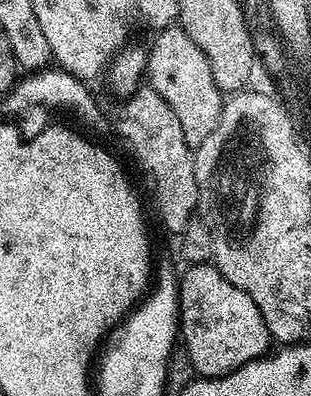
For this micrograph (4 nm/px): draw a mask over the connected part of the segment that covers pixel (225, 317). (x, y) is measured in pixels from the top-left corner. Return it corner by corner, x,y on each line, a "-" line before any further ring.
213,263
192,264
181,273
178,282
178,319
180,321
180,340
187,354
192,358
192,366
199,377
227,376
229,372
235,372
240,366
244,366
253,360
259,360
267,355
269,344
272,344
270,331
266,328
264,318
244,294
232,282
228,282
214,267

